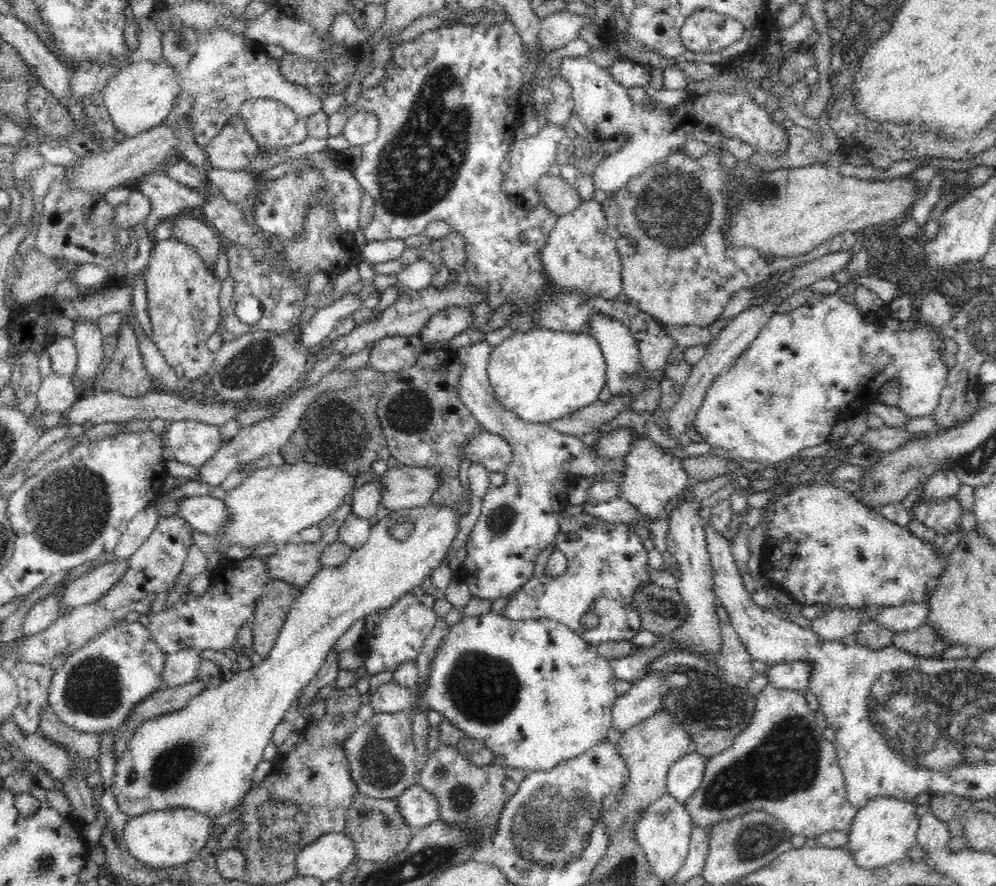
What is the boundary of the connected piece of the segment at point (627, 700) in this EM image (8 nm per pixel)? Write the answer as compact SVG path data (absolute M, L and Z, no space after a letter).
M672 669L661 674L646 675L632 686L628 694L620 696L612 708L612 726L621 733L658 712L670 689L686 689L689 676Z

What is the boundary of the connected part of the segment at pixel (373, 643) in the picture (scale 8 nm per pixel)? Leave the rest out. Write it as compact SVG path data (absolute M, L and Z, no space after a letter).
M412 594L404 595L389 607L366 615L363 618L363 642L356 648L364 650L366 656L364 665L368 676L378 672L394 672L400 663L414 661L418 658L425 640L436 627L438 615L434 609L422 605Z

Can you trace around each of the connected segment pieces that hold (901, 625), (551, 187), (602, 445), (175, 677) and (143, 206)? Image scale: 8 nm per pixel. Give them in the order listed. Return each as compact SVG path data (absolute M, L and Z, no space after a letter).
M927 601L918 604L902 604L902 606L886 607L880 609L874 616L875 622L880 628L887 628L893 632L914 630L926 624L929 610Z
M543 176L538 180L536 189L539 202L559 217L574 212L583 202L574 183L561 176Z
M618 428L608 434L602 434L600 440L596 440L594 451L598 459L626 459L632 451L632 444L635 442L635 432L628 428Z
M188 648L168 654L161 677L167 687L182 686L195 680L202 650Z
M132 191L126 202L115 208L114 223L118 229L131 230L147 221L151 211L150 199L142 191Z

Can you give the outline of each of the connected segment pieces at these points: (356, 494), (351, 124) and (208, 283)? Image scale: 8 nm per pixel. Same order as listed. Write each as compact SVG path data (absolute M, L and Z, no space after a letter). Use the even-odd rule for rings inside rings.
M378 477L356 489L351 495L353 499L351 514L358 518L377 518L382 514L382 492L384 492L384 487Z
M360 109L345 123L343 135L349 146L364 146L371 143L379 132L379 118L373 112Z
M174 238L157 240L153 244L148 266L145 269L147 309L151 320L153 342L164 355L166 362L176 371L178 378L187 382L204 374L210 374L213 367L214 353L208 348L206 342L224 318L219 307L221 282L213 272L214 270L204 264L203 258L200 258L193 246L188 246ZM192 310L201 310L203 321L198 326L192 318Z

